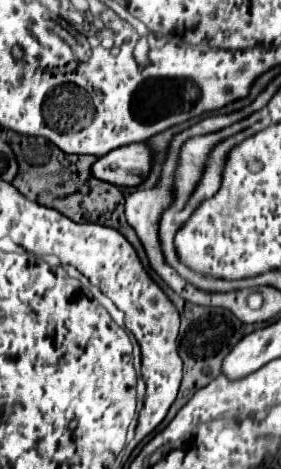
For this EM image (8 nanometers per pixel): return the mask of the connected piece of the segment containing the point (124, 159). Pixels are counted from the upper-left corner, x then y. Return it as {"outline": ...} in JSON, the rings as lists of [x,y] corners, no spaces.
{"outline":[[[129,144],[101,156],[91,166],[91,176],[115,186],[137,186],[151,166],[151,150],[147,144]]]}

